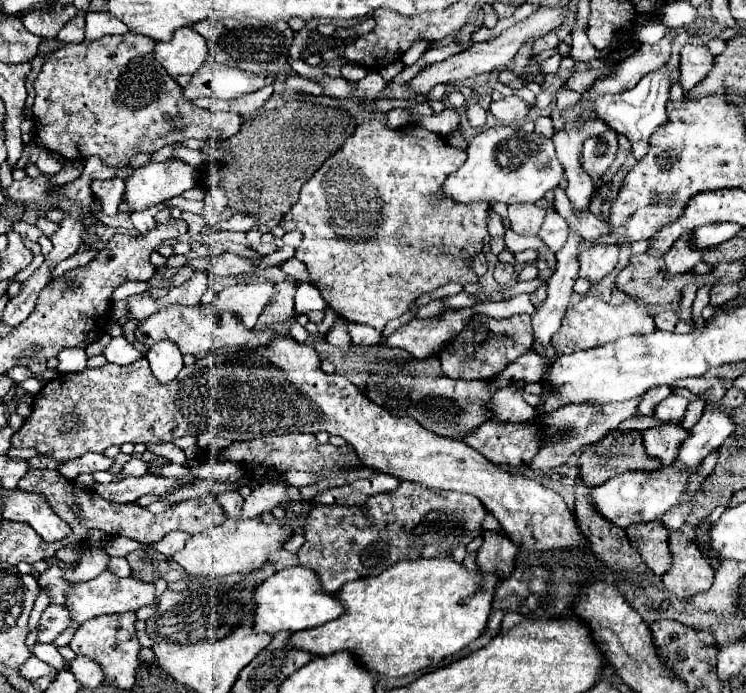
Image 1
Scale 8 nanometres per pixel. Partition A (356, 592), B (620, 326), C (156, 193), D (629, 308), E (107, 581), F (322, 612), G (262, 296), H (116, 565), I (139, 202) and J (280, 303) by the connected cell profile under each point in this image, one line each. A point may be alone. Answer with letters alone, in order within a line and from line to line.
A
B D
C I
E
F
G
H
J

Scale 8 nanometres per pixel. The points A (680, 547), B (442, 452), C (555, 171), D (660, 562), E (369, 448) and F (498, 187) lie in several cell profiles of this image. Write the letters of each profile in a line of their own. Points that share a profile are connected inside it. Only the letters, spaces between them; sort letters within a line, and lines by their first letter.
A
B E
C F
D

